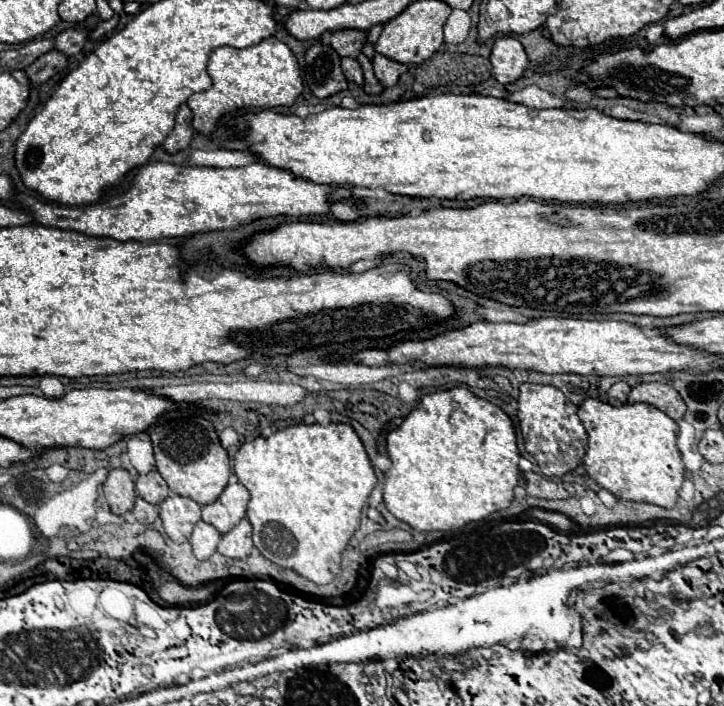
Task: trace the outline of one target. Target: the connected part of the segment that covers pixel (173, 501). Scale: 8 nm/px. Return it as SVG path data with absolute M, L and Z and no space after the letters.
M169 495L161 503L159 511L163 519L165 533L175 541L175 543L185 543L189 541L189 535L197 521L201 519L201 505L189 497L181 495Z

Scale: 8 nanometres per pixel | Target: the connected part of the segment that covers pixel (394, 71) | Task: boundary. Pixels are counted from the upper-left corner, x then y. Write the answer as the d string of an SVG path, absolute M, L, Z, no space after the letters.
M375 53L375 57L373 57L373 69L375 69L375 77L381 81L381 85L391 87L391 85L397 83L399 75L407 71L407 65L397 63L397 61L381 55L381 53Z

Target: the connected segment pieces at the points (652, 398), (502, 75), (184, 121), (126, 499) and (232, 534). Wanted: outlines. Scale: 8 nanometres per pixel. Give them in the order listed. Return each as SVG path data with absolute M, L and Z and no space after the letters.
M639 383L631 389L629 393L629 403L649 403L657 409L661 409L663 413L667 413L673 421L681 421L685 415L685 401L681 399L681 395L667 383Z
M507 35L495 41L491 49L491 65L499 83L513 83L529 67L529 59L523 45L515 37Z
M183 103L177 111L175 117L175 127L173 131L167 135L167 139L163 141L163 147L167 149L167 153L177 153L183 151L185 147L189 147L191 137L193 137L193 125L191 125L191 109L187 107L187 103Z
M113 467L103 483L103 493L115 515L131 511L135 503L135 485L129 471L125 471L123 467Z
M241 519L239 525L235 525L231 531L223 533L221 543L217 547L217 551L225 557L233 557L233 559L243 559L253 551L253 541L251 541L251 523L249 519Z

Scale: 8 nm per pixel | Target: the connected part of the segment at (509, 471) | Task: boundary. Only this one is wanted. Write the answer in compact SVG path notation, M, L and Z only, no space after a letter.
M465 387L425 395L419 407L403 419L401 427L387 435L387 453L391 469L385 473L383 501L397 519L417 531L453 531L507 509L513 501L513 489L521 479L517 467L519 449L511 419L501 407L475 397Z

